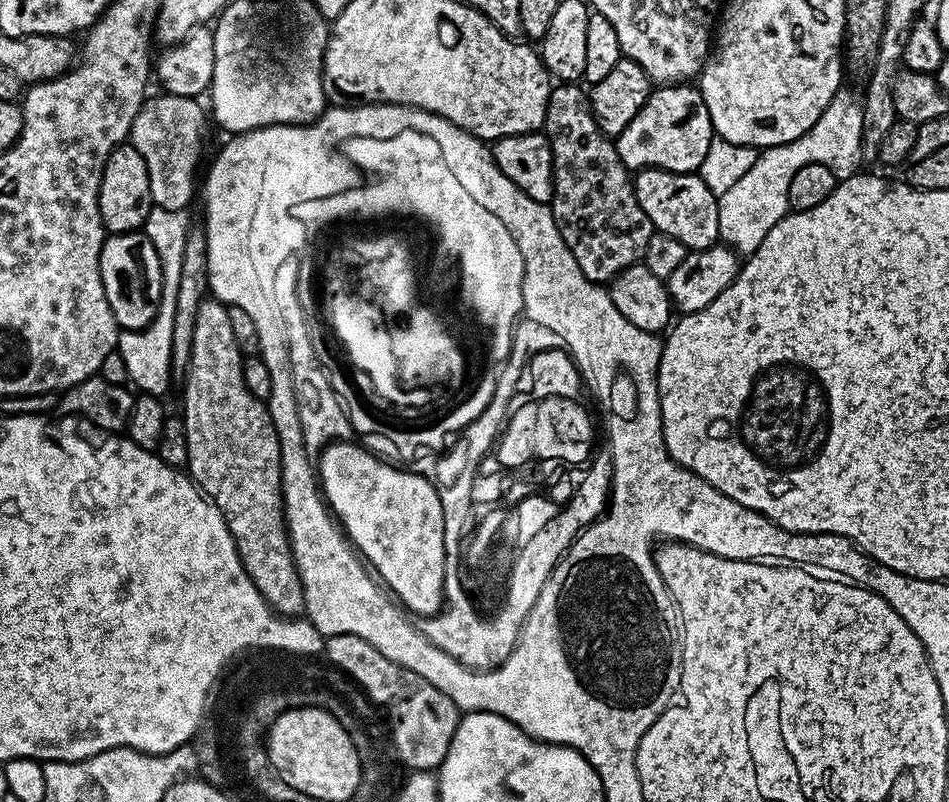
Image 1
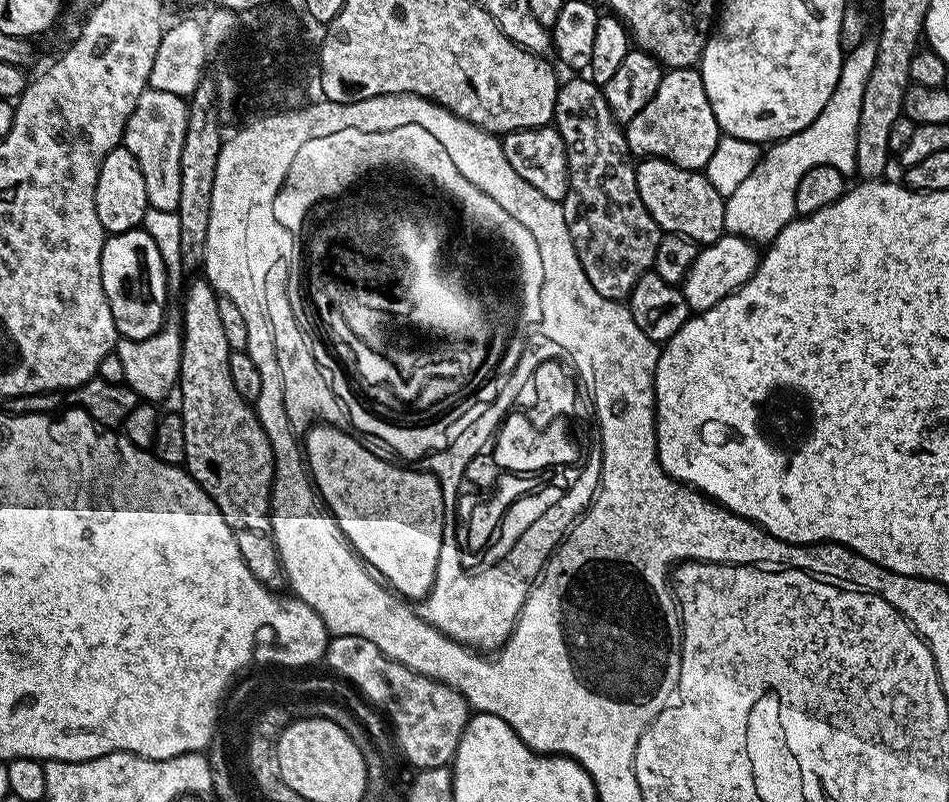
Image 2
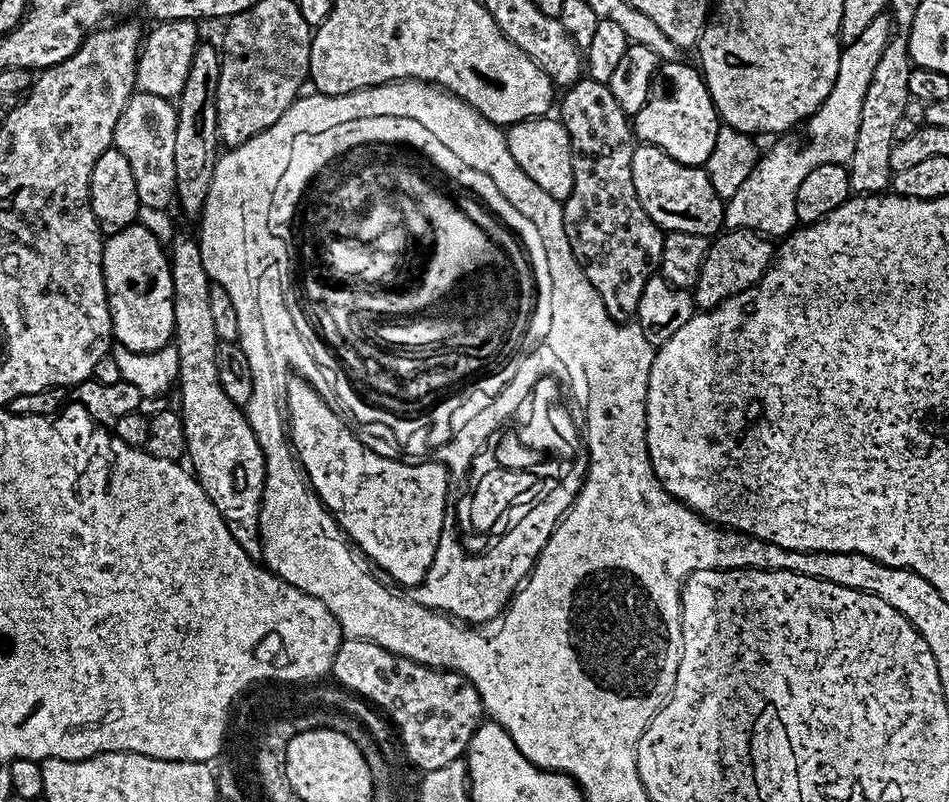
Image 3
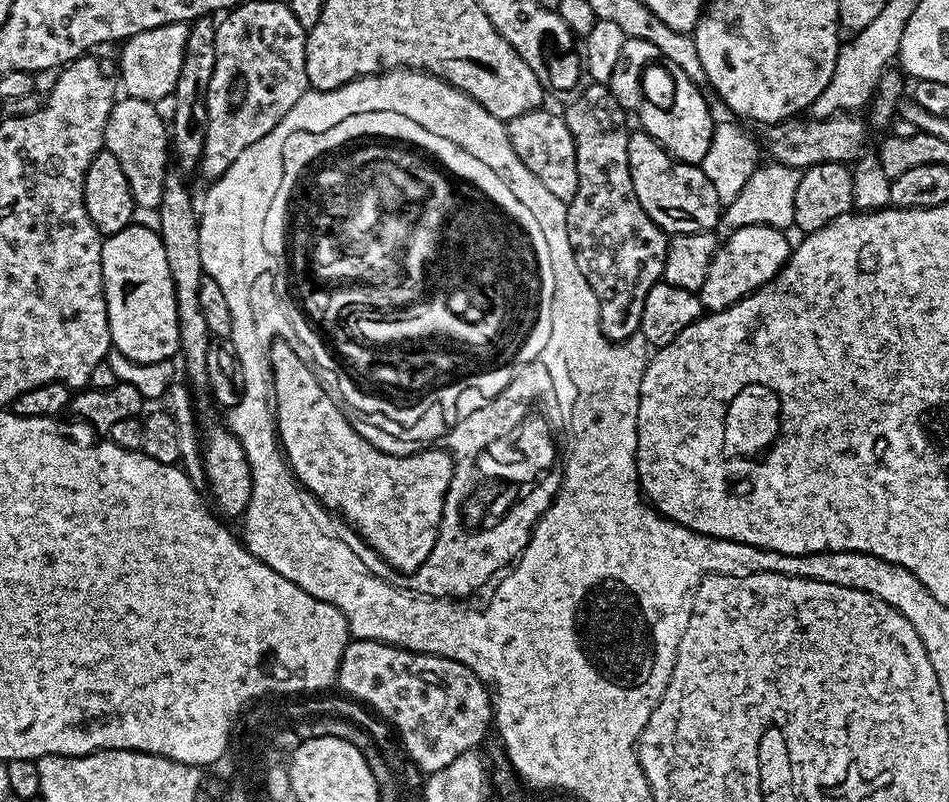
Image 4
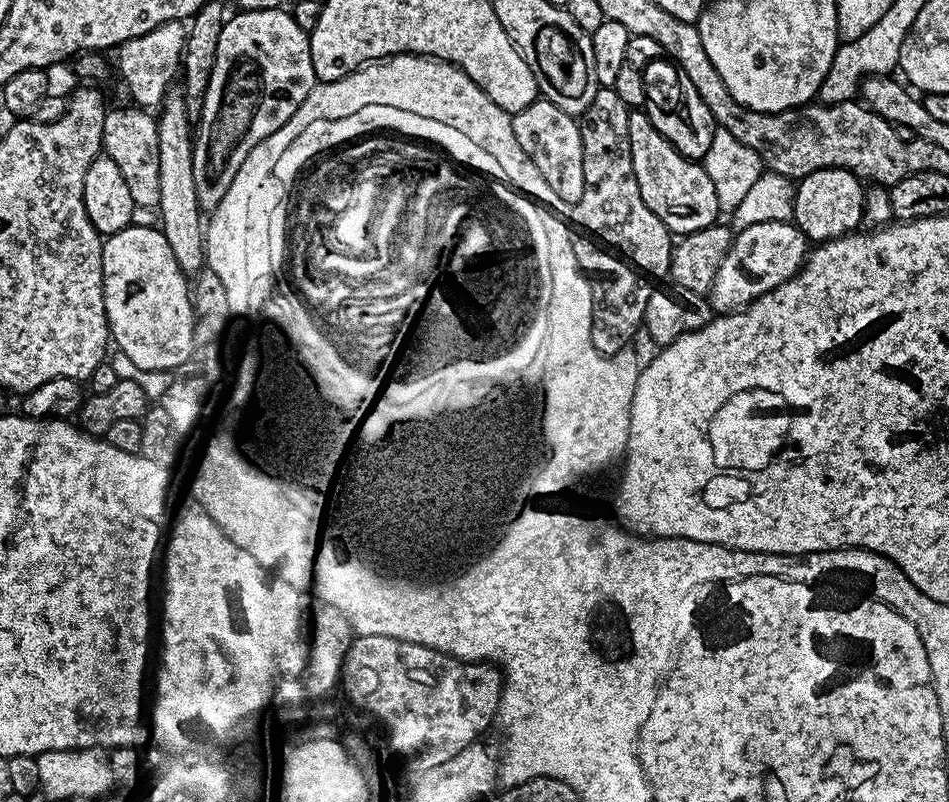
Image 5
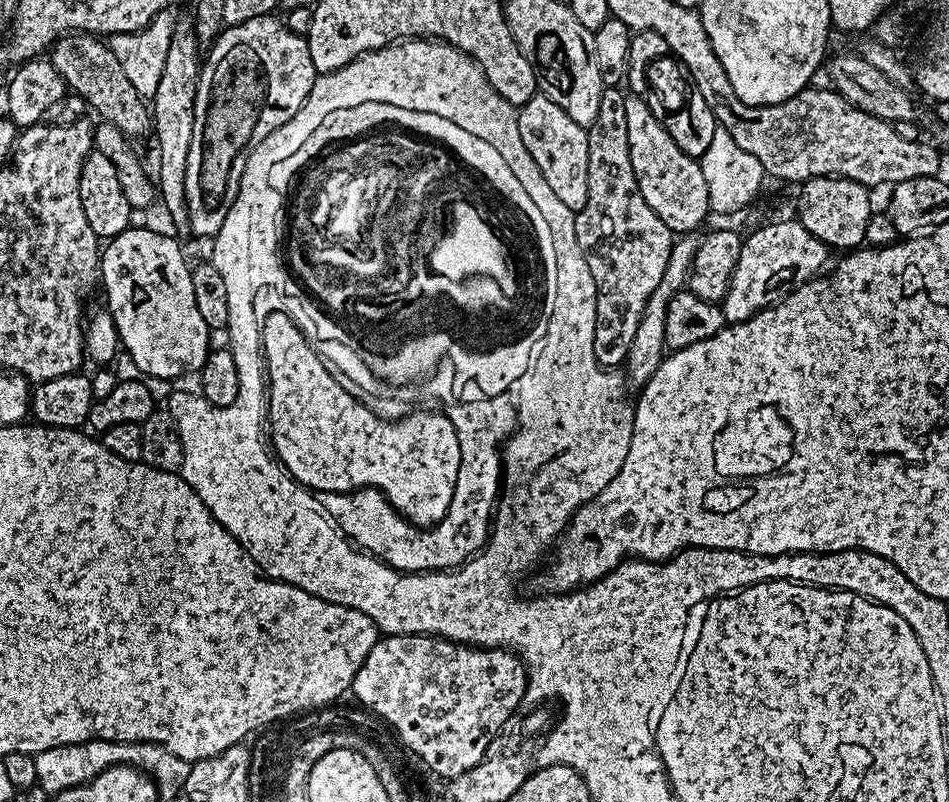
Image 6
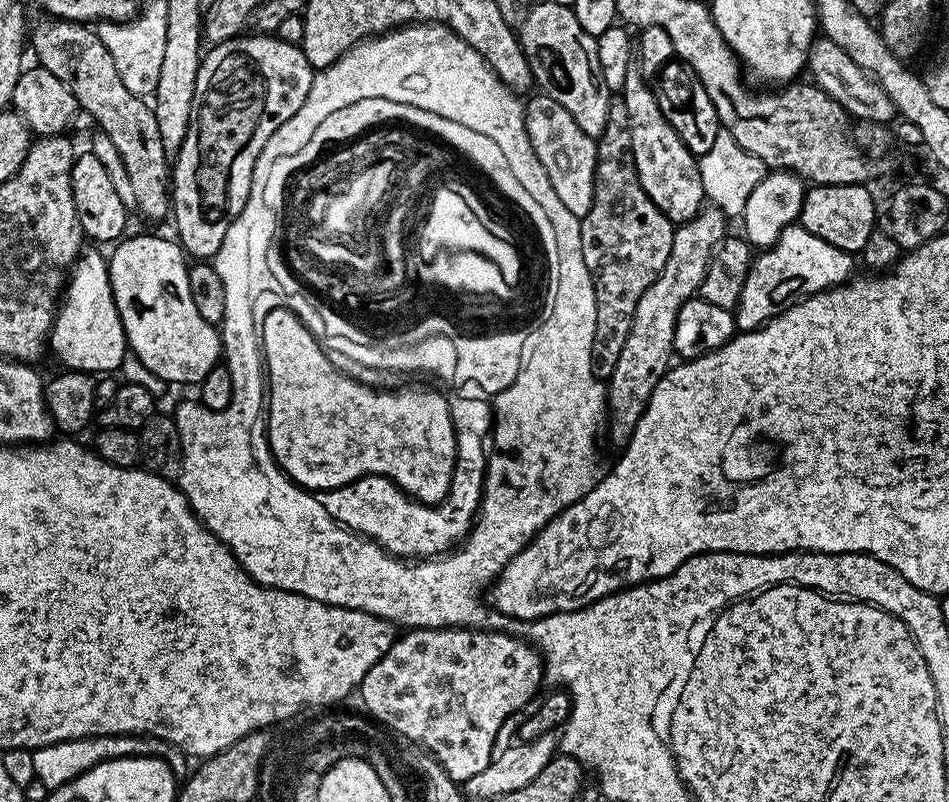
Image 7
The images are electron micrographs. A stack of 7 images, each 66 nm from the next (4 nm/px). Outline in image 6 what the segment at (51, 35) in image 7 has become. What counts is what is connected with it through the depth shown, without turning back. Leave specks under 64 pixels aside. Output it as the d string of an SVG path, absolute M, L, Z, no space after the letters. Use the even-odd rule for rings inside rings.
M65 34L52 45L50 59L65 85L71 91L73 88L97 112L101 121L113 124L129 138L153 131L149 105L145 97L130 86L130 78L126 78L126 70L118 63L111 43L91 34Z

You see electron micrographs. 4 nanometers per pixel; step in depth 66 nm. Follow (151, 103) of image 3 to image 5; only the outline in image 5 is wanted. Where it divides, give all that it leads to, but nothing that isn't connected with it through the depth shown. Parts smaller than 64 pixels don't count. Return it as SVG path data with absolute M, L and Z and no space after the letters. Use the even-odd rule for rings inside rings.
M139 106L116 108L105 111L103 120L103 155L114 158L126 186L130 189L130 198L134 198L136 207L159 209L158 194L158 126L157 117L151 111Z

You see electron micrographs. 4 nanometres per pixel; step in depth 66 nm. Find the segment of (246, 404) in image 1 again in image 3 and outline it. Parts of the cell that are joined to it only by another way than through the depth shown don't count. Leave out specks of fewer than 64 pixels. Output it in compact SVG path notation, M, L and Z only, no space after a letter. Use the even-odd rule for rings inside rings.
M173 235L170 241L170 263L172 265L172 305L174 306L174 364L178 369L178 388L180 384L179 411L184 418L186 430L186 456L196 481L206 490L210 502L222 514L228 524L230 534L246 550L248 555L256 558L261 555L258 525L260 523L260 499L264 493L264 455L248 422L245 409L241 405L230 402L226 398L226 390L222 390L222 382L218 382L218 366L216 365L216 331L210 311L210 281L208 271L200 257L200 245L197 237Z

